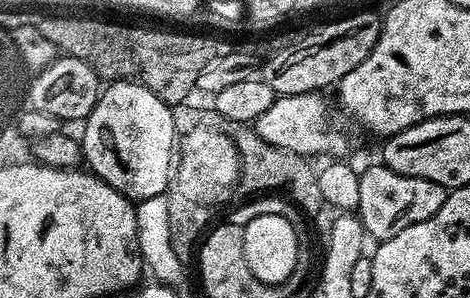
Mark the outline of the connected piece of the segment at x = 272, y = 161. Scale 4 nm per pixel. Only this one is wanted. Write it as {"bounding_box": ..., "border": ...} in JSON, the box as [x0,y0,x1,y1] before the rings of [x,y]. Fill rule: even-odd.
{"bounding_box":[165,106,324,264],"border":[[[190,106],[173,108],[174,134],[180,154],[165,194],[172,247],[183,264],[191,262],[200,236],[215,222],[214,214],[233,199],[242,199],[257,191],[282,190],[294,198],[300,210],[310,215],[324,211],[318,172],[313,166],[310,168],[311,160],[307,156],[293,155],[272,146],[255,133],[253,126],[222,119],[209,106]]]}

